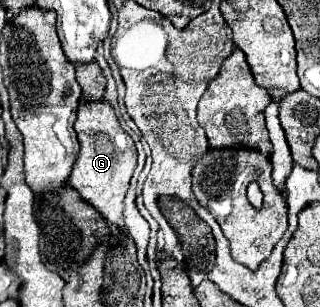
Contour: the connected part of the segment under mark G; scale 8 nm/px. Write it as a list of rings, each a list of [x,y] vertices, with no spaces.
[[[81,101],[77,109],[75,119],[75,131],[79,137],[79,157],[71,171],[69,185],[77,189],[83,201],[87,201],[95,211],[113,227],[117,227],[121,233],[127,231],[123,223],[123,199],[129,189],[131,175],[137,165],[137,149],[133,139],[123,131],[119,125],[115,111],[107,101],[93,101],[85,103]]]

